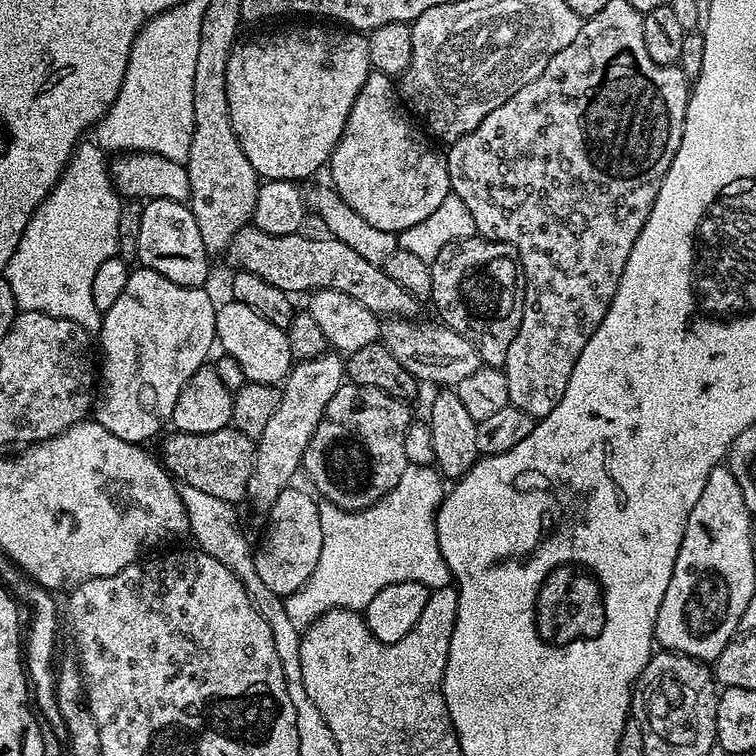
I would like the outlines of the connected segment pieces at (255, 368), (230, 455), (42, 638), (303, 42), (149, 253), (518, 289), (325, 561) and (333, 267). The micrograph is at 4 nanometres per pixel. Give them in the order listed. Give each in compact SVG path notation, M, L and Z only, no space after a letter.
M229 299L227 303L221 303L216 309L216 338L219 347L224 347L225 354L240 367L247 383L279 385L294 367L287 331L274 326L274 322L266 322L262 314L250 310L250 306L242 306L242 302Z
M226 427L210 434L186 434L173 431L172 436L163 437L164 445L158 451L159 459L165 468L180 484L194 486L205 494L214 494L229 502L243 501L248 495L250 474L254 470L256 446L237 428Z
M20 571L7 588L17 599L25 600L30 604L32 616L30 626L26 628L24 636L24 657L25 671L32 685L32 698L35 709L49 728L49 731L56 735L60 743L64 744L69 741L69 730L66 728L66 722L62 719L61 710L58 709L56 698L56 685L52 658L56 646L56 634L58 632L58 608L55 600L52 598L53 593L42 588L27 573Z
M292 28L285 36L241 39L232 49L226 66L226 102L230 102L234 134L257 177L301 182L331 161L336 143L344 133L346 118L350 118L354 98L358 98L370 71L367 35L332 28Z
M149 200L142 210L142 226L138 229L136 260L162 278L170 278L178 286L202 288L208 280L210 253L202 242L198 222L191 207L179 200Z
M474 235L468 240L459 240L450 246L442 246L442 250L438 250L438 258L434 258L430 263L430 300L431 303L436 303L436 308L440 311L439 319L472 343L487 367L503 369L510 342L514 342L514 334L522 322L524 313L524 274L520 271L520 261L517 260L512 247L498 240L485 240L479 235Z
M408 464L402 470L402 478L398 478L398 486L394 486L394 490L390 490L390 494L386 494L378 502L371 504L369 508L363 508L357 512L348 512L345 508L339 508L327 502L318 503L318 518L322 518L322 554L318 554L318 566L314 566L314 574L310 574L310 578L306 578L306 582L301 588L294 590L294 594L283 597L290 623L303 630L309 628L319 616L335 608L363 610L368 607L368 603L372 601L374 594L378 594L378 590L386 590L386 586L390 586L394 582L422 582L429 590L449 587L450 573L442 558L442 550L438 546L438 538L436 537L436 511L440 509L440 504L444 501L445 495L445 481L435 467L427 464Z
M245 226L234 234L228 243L226 257L228 256L229 269L258 274L258 278L266 278L270 286L278 286L278 290L289 294L304 292L311 294L321 288L338 290L342 294L350 294L366 310L381 318L416 318L420 312L421 301L411 296L394 278L384 273L381 265L366 262L357 251L346 246L345 242L333 238L315 240L312 236L304 236L300 232L279 236L266 234L255 226Z

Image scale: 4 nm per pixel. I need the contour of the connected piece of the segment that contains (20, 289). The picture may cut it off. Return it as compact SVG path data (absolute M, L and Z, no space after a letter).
M81 141L65 168L54 190L40 203L30 218L14 254L6 269L10 290L14 290L16 307L22 312L41 312L54 318L66 318L78 322L90 334L100 331L102 313L94 306L93 283L98 266L106 258L116 255L118 246L118 217L122 200L111 179L108 158L103 150L92 142Z

